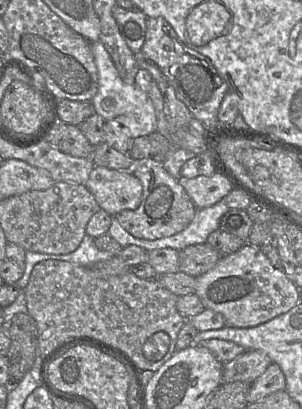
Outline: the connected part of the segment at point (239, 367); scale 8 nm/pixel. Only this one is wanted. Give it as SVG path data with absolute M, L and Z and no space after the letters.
M246 350L235 359L223 364L221 384L242 381L252 383L272 363L262 350Z

